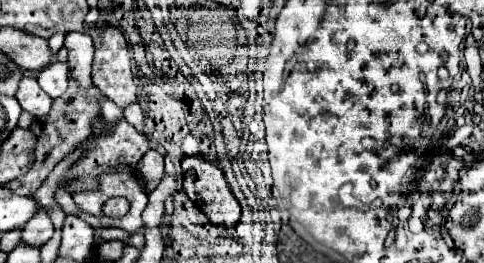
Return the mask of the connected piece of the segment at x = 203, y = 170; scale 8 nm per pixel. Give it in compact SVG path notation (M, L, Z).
M201 156L183 158L181 168L183 168L183 190L205 212L205 216L217 226L227 226L227 228L235 226L237 220L241 218L241 206L235 200L235 196L231 194L221 168L213 162L207 162Z

